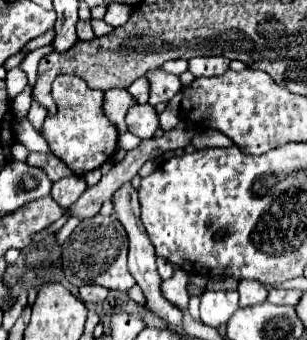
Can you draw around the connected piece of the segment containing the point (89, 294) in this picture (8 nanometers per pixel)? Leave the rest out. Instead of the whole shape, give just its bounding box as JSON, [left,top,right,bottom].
[79,285,109,303]

